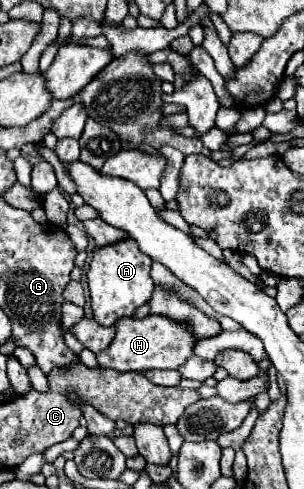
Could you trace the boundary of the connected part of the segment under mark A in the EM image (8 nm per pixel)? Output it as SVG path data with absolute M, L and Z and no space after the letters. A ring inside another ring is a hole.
M127 237L119 243L111 243L107 247L97 247L93 251L93 259L89 263L87 283L91 293L91 307L95 319L109 327L121 317L131 317L137 307L145 305L153 293L153 279L149 275L151 271L151 257L143 255L139 251L135 239Z

